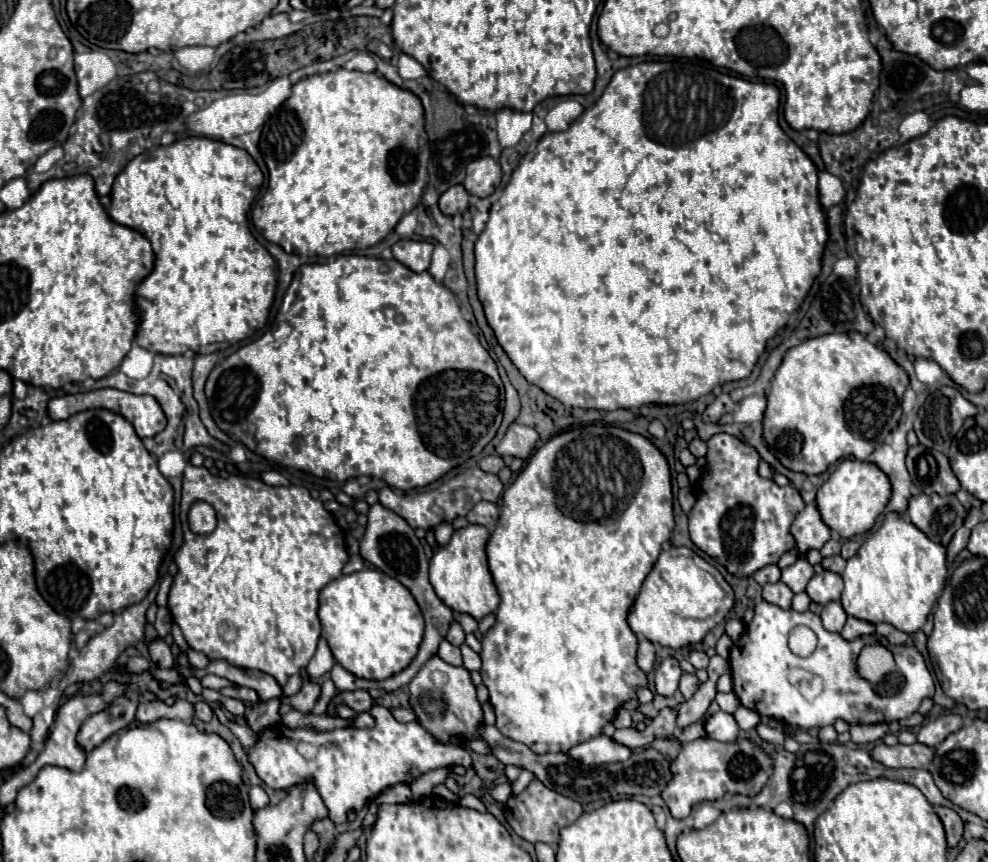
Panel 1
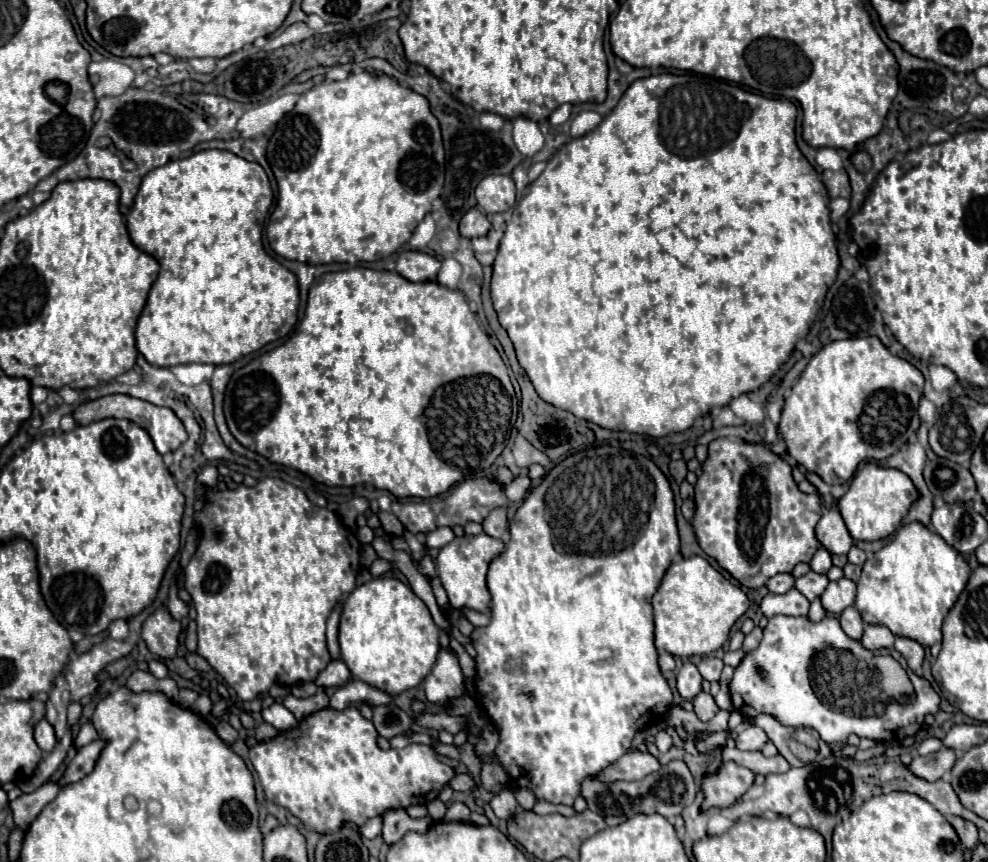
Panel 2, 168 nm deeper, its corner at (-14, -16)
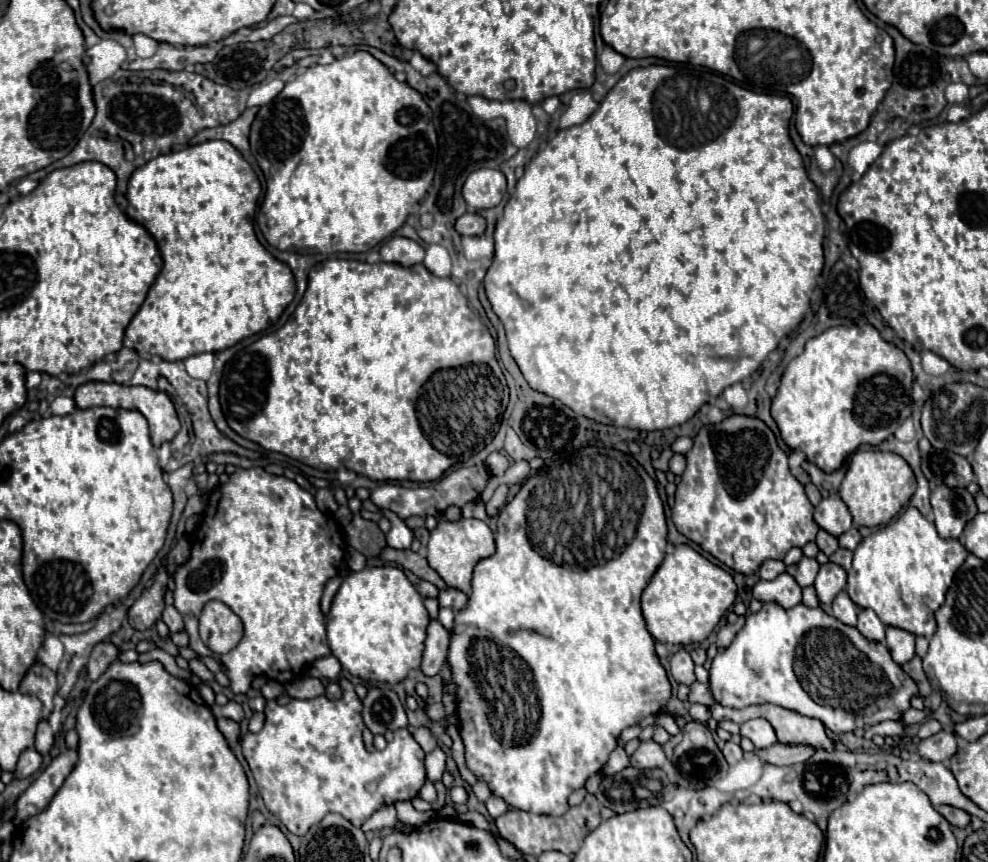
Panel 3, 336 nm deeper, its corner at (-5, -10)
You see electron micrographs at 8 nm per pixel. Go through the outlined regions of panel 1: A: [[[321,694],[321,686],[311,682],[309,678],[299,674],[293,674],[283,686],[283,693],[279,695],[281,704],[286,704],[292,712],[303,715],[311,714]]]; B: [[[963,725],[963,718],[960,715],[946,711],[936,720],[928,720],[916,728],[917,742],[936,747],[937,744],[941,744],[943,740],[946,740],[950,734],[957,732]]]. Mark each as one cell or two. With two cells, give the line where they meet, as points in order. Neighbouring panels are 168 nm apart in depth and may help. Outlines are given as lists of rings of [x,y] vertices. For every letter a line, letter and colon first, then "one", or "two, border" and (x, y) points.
A: two, border (304, 679), (298, 690), (291, 695), (281, 694)
B: one

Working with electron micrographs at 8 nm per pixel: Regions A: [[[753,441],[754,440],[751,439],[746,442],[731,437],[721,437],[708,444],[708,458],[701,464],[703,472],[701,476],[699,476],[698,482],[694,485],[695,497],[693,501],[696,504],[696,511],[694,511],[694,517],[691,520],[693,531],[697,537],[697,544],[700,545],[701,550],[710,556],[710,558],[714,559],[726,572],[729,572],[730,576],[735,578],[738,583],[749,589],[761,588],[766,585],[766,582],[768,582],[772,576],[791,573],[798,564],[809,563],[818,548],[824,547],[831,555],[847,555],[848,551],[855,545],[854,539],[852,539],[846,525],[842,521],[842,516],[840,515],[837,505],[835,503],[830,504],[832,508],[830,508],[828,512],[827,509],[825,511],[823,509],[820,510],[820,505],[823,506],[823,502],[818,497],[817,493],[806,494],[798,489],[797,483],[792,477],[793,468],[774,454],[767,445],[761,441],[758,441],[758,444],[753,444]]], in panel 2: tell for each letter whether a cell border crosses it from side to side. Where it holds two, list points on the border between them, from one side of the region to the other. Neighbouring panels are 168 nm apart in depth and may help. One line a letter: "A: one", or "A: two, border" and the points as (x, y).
A: two, border (824, 511), (814, 527), (815, 537), (821, 546)

